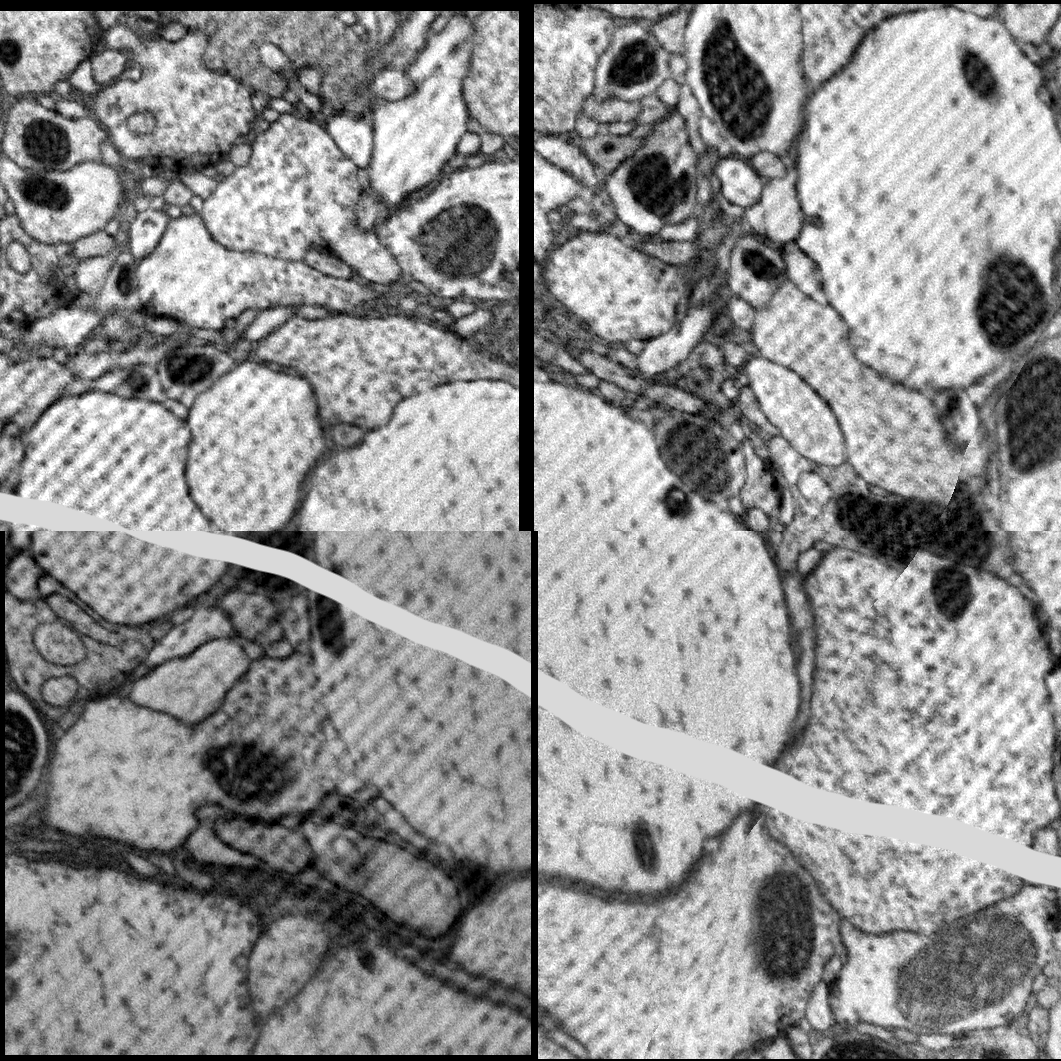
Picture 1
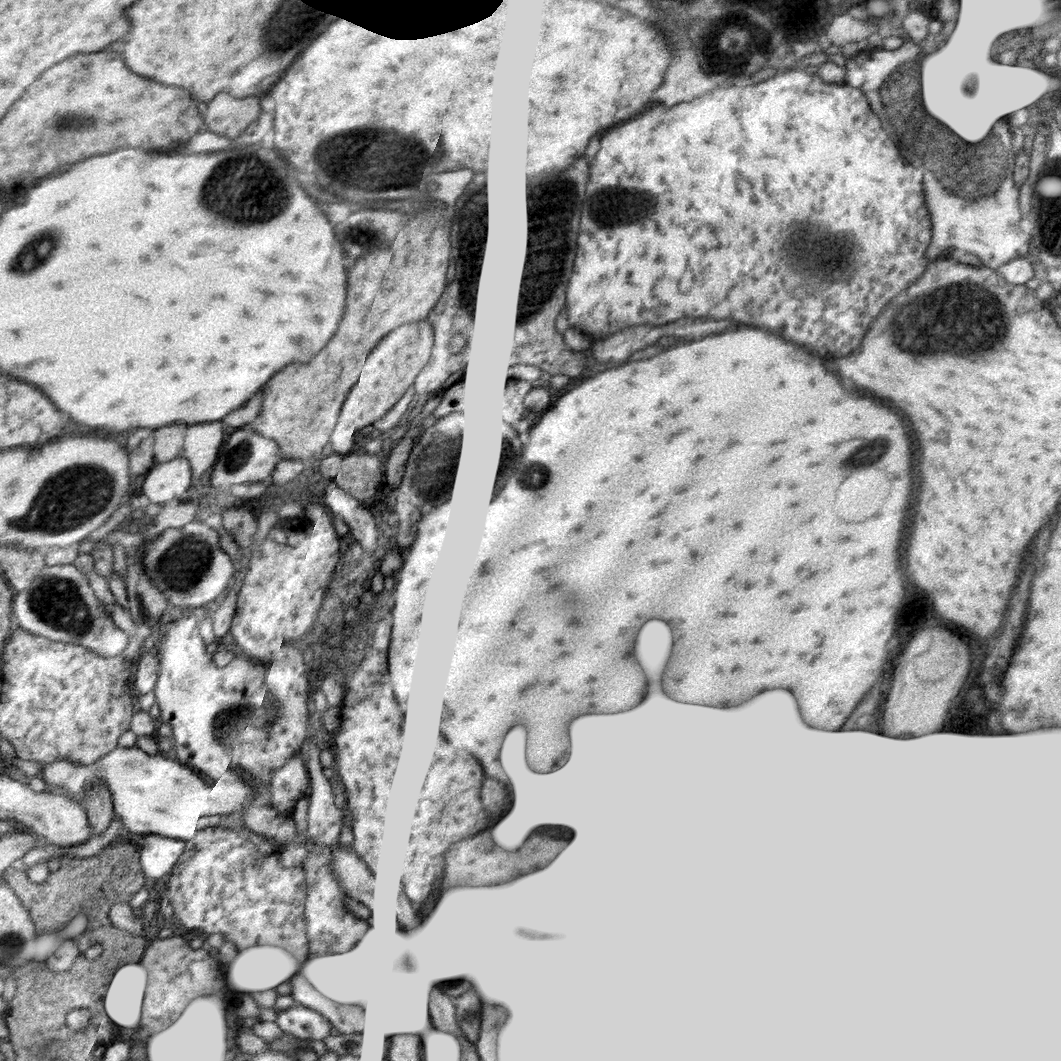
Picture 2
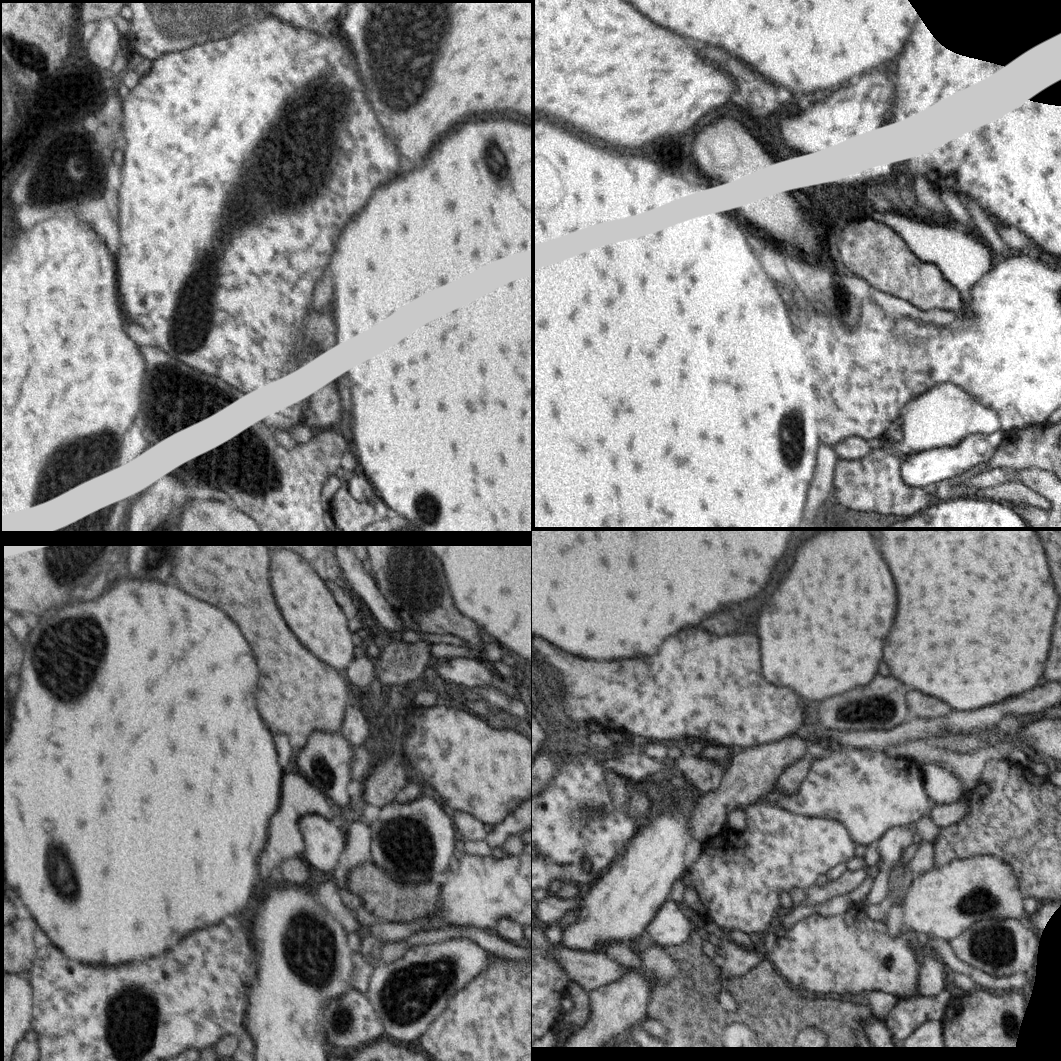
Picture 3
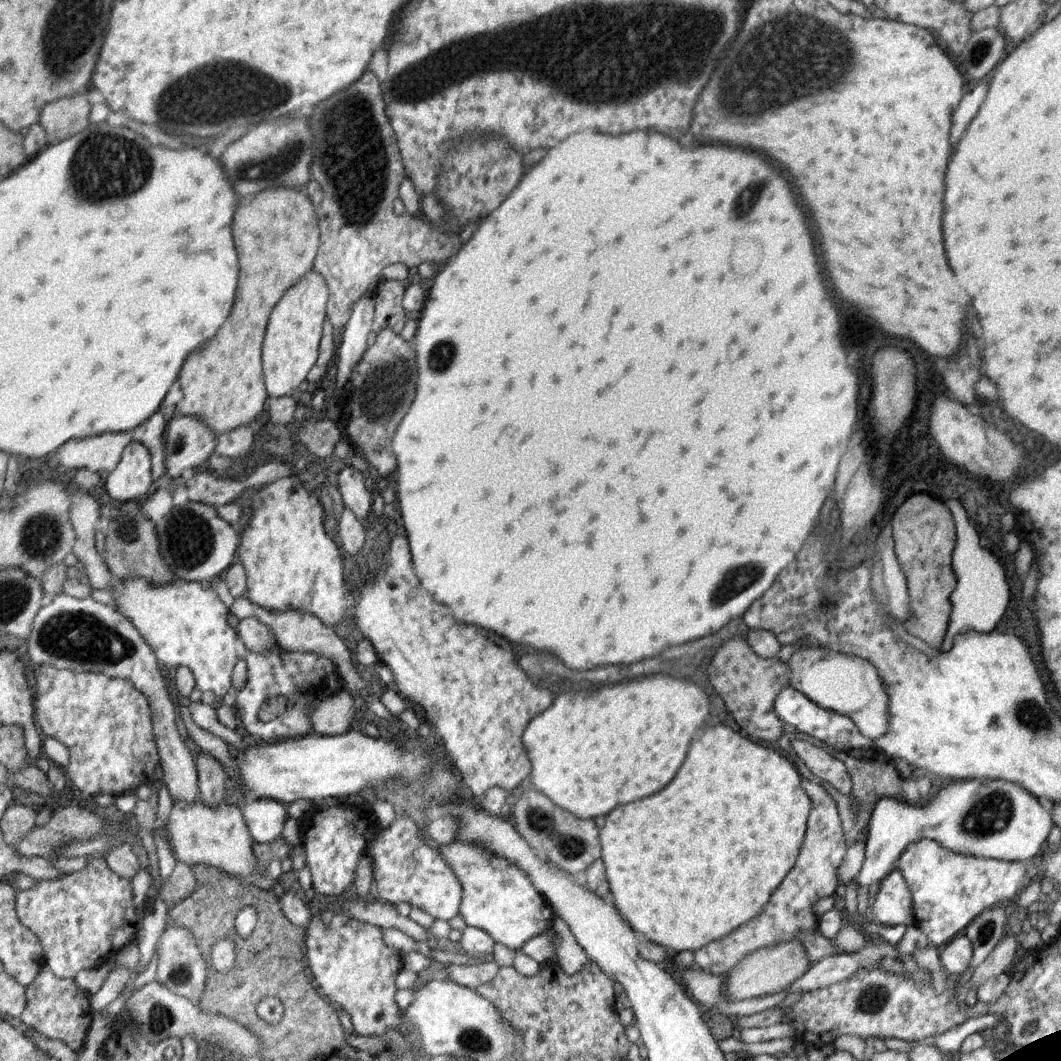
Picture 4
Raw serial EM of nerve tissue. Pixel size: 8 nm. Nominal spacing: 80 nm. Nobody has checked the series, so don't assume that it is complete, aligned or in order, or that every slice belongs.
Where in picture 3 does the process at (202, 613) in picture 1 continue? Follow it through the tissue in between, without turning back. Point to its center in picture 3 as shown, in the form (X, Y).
(921, 470)

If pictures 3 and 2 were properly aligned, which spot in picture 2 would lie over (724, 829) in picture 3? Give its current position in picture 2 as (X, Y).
(272, 851)

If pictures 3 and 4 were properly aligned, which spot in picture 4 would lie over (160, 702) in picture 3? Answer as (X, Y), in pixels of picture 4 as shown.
(127, 274)

